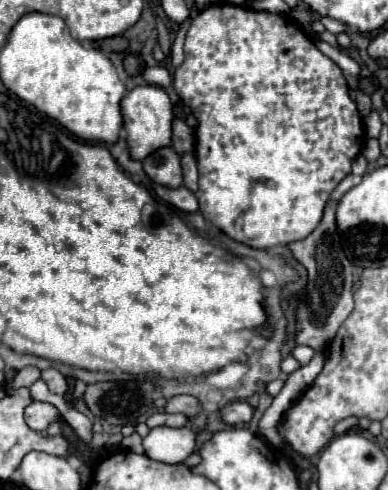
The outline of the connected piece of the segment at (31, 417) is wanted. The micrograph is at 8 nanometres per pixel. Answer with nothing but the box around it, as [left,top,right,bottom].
[25,402,57,432]

